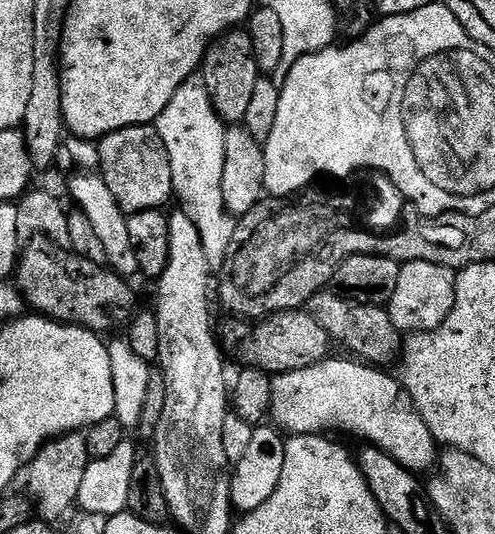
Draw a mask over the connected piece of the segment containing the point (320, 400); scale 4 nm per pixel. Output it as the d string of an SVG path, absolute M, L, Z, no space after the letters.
M351 357L335 358L325 358L317 365L311 365L309 369L295 369L274 376L271 379L270 422L280 432L291 437L319 437L324 433L331 433L327 431L344 431L347 435L360 435L361 438L367 439L363 441L393 457L393 461L400 463L407 471L430 472L436 466L441 451L429 429L424 412L420 411L402 382L396 376L394 379L393 376L386 375L387 371L378 366L368 365Z

